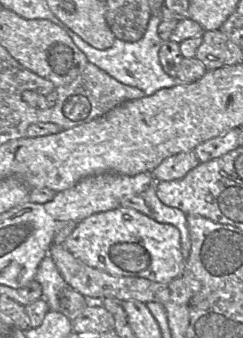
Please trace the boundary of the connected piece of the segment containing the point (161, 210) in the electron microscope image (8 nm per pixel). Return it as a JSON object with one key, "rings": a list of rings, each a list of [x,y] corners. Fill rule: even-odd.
{"rings":[[[155,185],[140,194],[150,209],[150,216],[157,222],[174,225],[180,232],[180,245],[184,262],[189,256],[191,240],[186,214],[180,209],[165,205],[156,195]]]}

